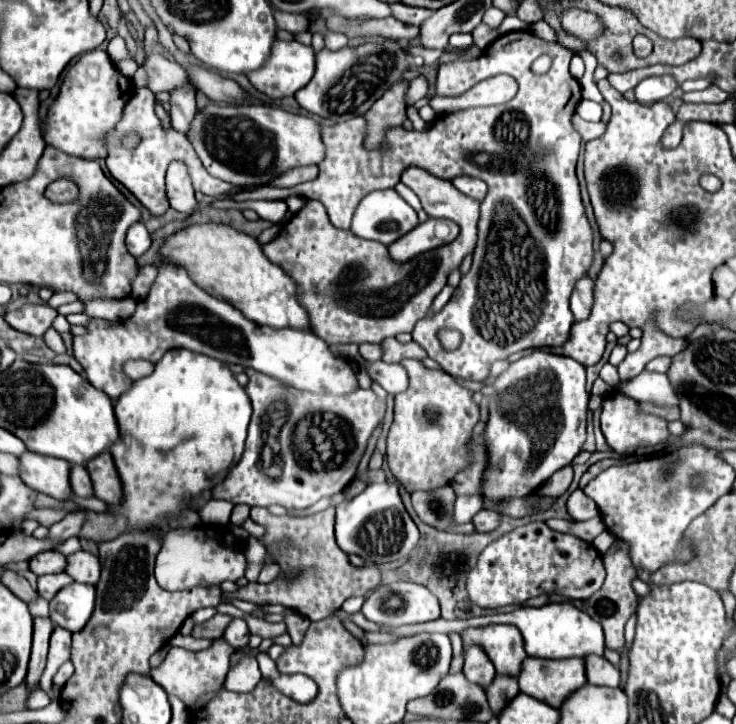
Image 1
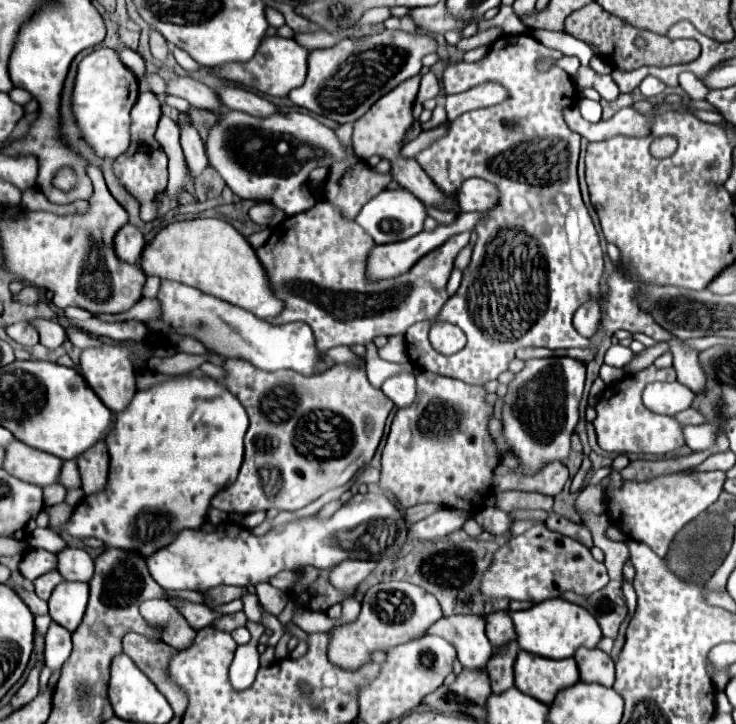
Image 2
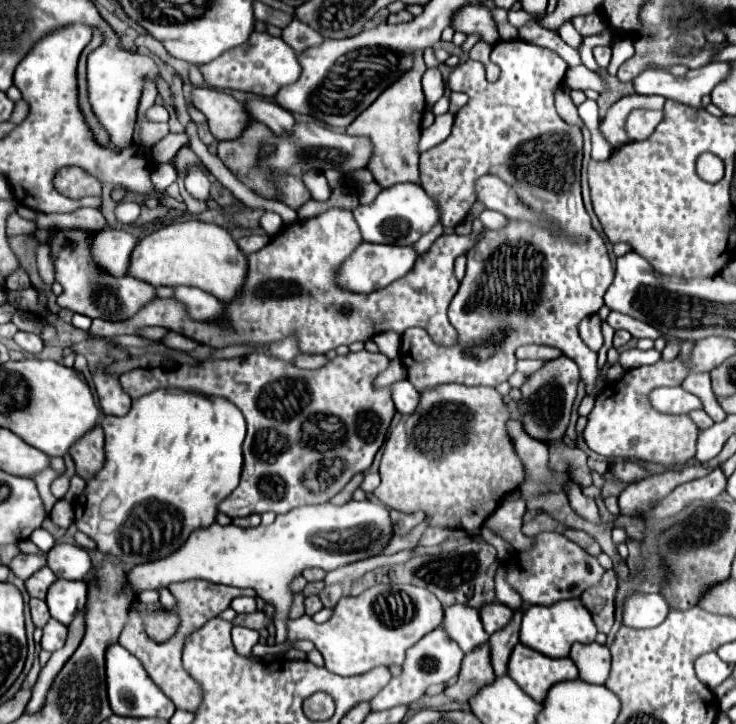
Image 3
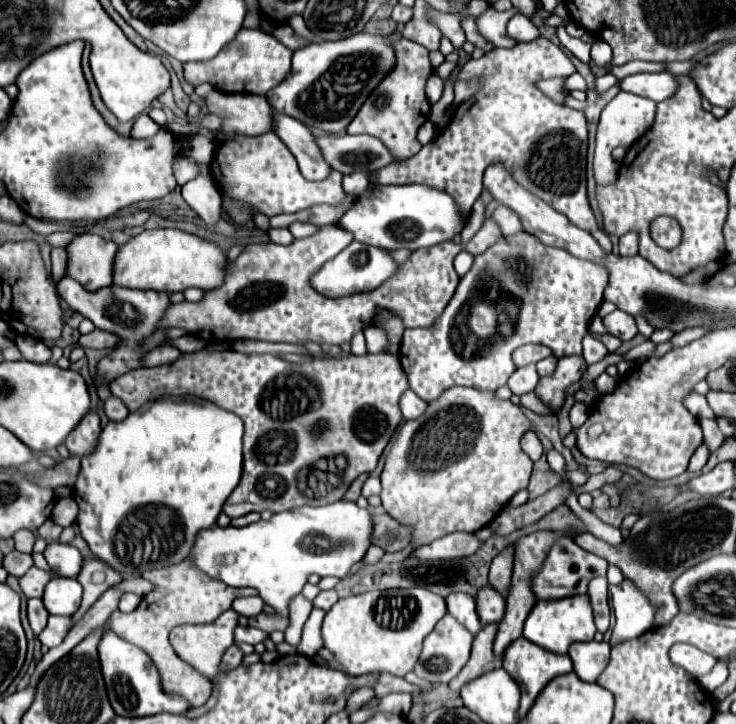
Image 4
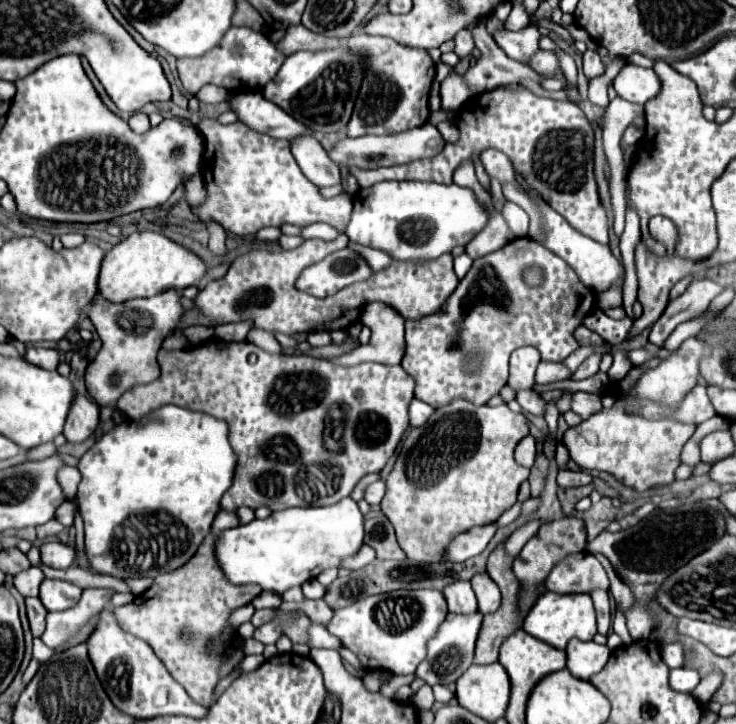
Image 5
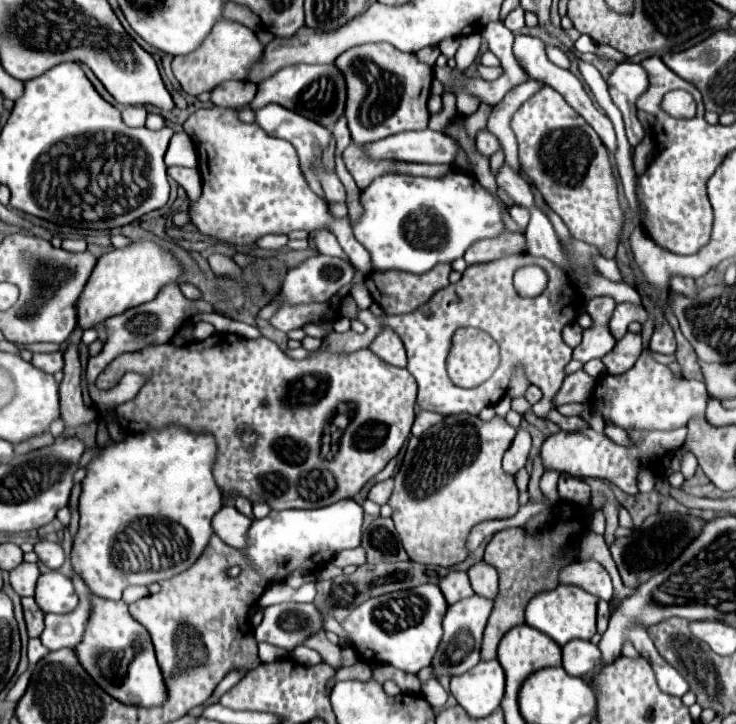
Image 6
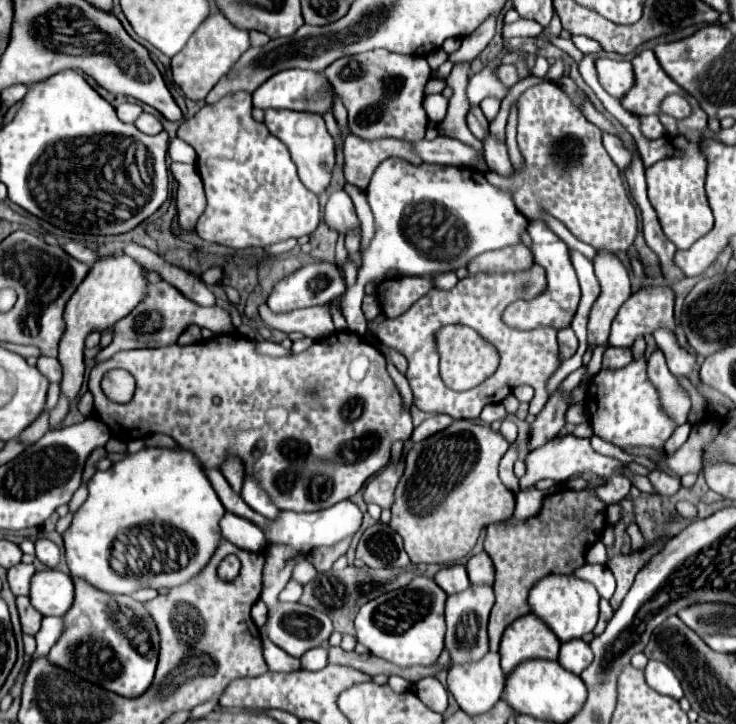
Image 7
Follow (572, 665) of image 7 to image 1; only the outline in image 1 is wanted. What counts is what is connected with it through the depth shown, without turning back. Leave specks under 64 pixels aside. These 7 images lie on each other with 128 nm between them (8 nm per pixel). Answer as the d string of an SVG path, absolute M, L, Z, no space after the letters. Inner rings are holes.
M584 656L588 684L594 686L620 686L620 672L604 656Z

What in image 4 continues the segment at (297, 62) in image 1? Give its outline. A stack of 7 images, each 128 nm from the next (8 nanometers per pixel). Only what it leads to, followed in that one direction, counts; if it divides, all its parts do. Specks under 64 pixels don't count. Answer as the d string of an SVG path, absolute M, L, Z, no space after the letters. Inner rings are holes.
M242 28L236 34L236 40L220 52L220 56L206 60L206 62L186 62L184 64L184 80L190 86L198 84L212 84L220 92L248 92L248 94L260 94L264 96L268 90L278 86L288 70L290 70L290 58L292 50L280 44L272 34L266 34L262 30L250 30Z

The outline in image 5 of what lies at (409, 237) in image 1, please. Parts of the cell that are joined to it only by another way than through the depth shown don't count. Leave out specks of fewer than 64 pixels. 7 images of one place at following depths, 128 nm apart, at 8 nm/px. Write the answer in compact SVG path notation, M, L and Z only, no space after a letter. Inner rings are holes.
M506 202L502 216L504 216L504 220L508 222L510 230L512 230L518 238L526 236L526 232L528 232L528 214L526 214L520 206L516 206L516 204L512 204L512 202ZM350 248L332 252L328 258L304 268L296 280L296 288L316 298L326 298L350 286L366 280L372 274L368 264Z

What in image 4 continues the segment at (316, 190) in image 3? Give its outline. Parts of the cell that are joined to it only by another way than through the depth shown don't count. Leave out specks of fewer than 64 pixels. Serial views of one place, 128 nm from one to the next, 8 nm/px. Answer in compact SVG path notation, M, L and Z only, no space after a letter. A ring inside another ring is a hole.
M276 114L274 132L294 154L304 178L326 180L326 176L332 172L332 168L330 168L330 164L326 164L324 156L320 156L320 148L316 148L316 138L300 120L292 120L290 116Z

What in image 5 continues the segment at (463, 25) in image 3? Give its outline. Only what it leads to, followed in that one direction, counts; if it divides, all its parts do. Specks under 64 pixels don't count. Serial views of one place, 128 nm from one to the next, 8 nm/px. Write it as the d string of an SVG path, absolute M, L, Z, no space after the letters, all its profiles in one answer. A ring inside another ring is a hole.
M528 26L526 30L516 30L516 32L502 30L502 32L496 32L494 40L512 60L520 60L522 64L528 64L528 60L532 60L532 56L538 52L540 32L534 26Z

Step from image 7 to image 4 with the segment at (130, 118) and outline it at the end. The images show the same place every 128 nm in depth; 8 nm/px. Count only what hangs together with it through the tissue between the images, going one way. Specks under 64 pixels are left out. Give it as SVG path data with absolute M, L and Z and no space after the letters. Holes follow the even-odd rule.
M142 112L142 114L136 118L134 126L132 126L132 138L150 138L150 136L154 136L158 130L160 130L160 126L158 126L146 112Z

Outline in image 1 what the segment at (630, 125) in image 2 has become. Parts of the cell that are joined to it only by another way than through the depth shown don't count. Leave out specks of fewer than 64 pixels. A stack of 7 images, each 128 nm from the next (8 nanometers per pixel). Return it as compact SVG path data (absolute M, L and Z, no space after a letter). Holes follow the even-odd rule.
M578 114L572 116L572 124L574 124L574 128L578 130L578 134L582 136L584 142L594 140L594 138L600 138L606 132L606 124L604 122L596 122L596 124L594 122L586 122Z

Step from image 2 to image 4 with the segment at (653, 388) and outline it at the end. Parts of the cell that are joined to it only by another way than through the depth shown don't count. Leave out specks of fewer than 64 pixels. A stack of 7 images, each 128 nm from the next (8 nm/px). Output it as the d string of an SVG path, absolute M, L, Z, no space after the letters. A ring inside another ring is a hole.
M692 392L690 396L686 396L686 408L690 410L694 418L716 418L716 414L712 412L712 408L706 402L706 396L698 392Z

